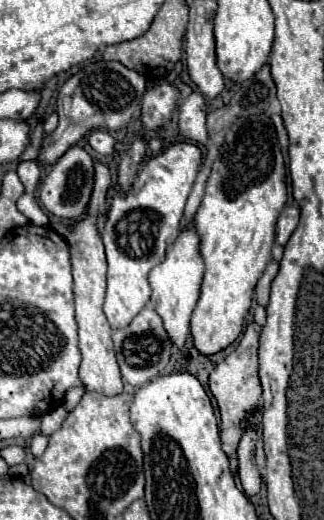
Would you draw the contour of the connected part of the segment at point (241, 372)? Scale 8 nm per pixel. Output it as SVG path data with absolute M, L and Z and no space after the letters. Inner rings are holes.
M249 324L241 342L237 344L237 348L221 362L217 364L217 368L211 372L209 376L209 388L211 394L215 396L217 404L219 404L219 414L221 414L221 440L223 440L223 450L227 452L229 460L231 460L231 470L237 472L237 444L243 436L243 424L247 414L251 414L261 398L261 384L257 372L259 372L259 364L257 364L257 348L259 348L259 332L261 326L259 324Z

